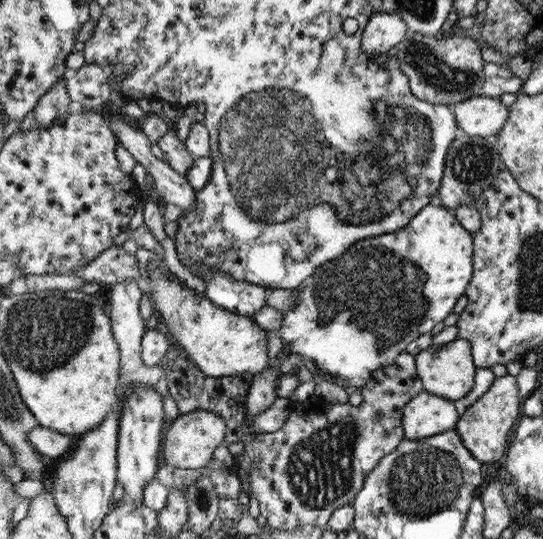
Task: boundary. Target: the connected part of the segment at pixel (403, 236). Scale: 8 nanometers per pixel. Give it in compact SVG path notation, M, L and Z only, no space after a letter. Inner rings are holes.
M437 202L430 203L425 206L423 210L417 213L415 218L411 218L411 222L403 228L397 230L393 234L385 234L385 236L377 236L377 238L367 238L356 242L351 248L347 249L341 257L335 260L326 262L324 265L319 266L313 276L307 280L307 284L298 296L296 305L290 308L283 314L283 321L278 334L283 342L290 344L290 352L293 354L300 354L308 367L315 376L319 376L319 380L327 381L342 387L355 386L356 388L363 388L372 374L380 368L392 365L397 357L405 351L405 346L411 344L415 338L419 338L421 334L431 332L439 322L443 322L443 318L447 318L455 306L455 302L461 298L461 294L466 292L474 273L473 258L475 254L475 242L473 234L457 222L456 216L453 216L447 208L441 208Z

